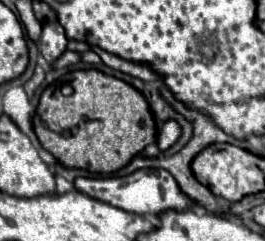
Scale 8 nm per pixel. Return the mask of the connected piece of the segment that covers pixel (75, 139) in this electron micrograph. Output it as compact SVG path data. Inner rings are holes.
M76 70L70 72L66 84L74 88L70 96L64 96L60 92L60 82L48 86L32 116L32 126L38 136L38 142L44 150L48 150L60 164L66 168L82 168L94 174L110 174L120 168L124 168L136 154L140 154L148 144L156 142L156 124L152 118L152 112L144 100L144 96L126 84L124 80L118 80L114 76L108 76L98 70Z

